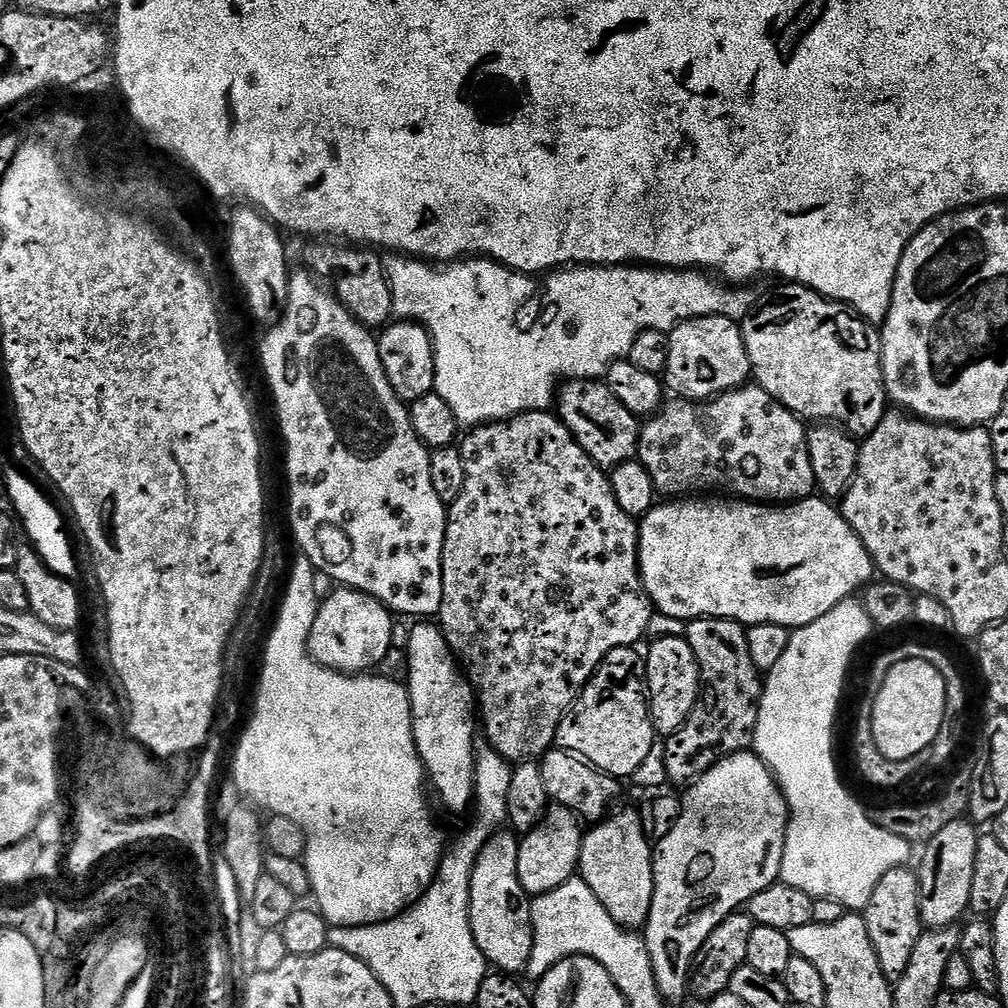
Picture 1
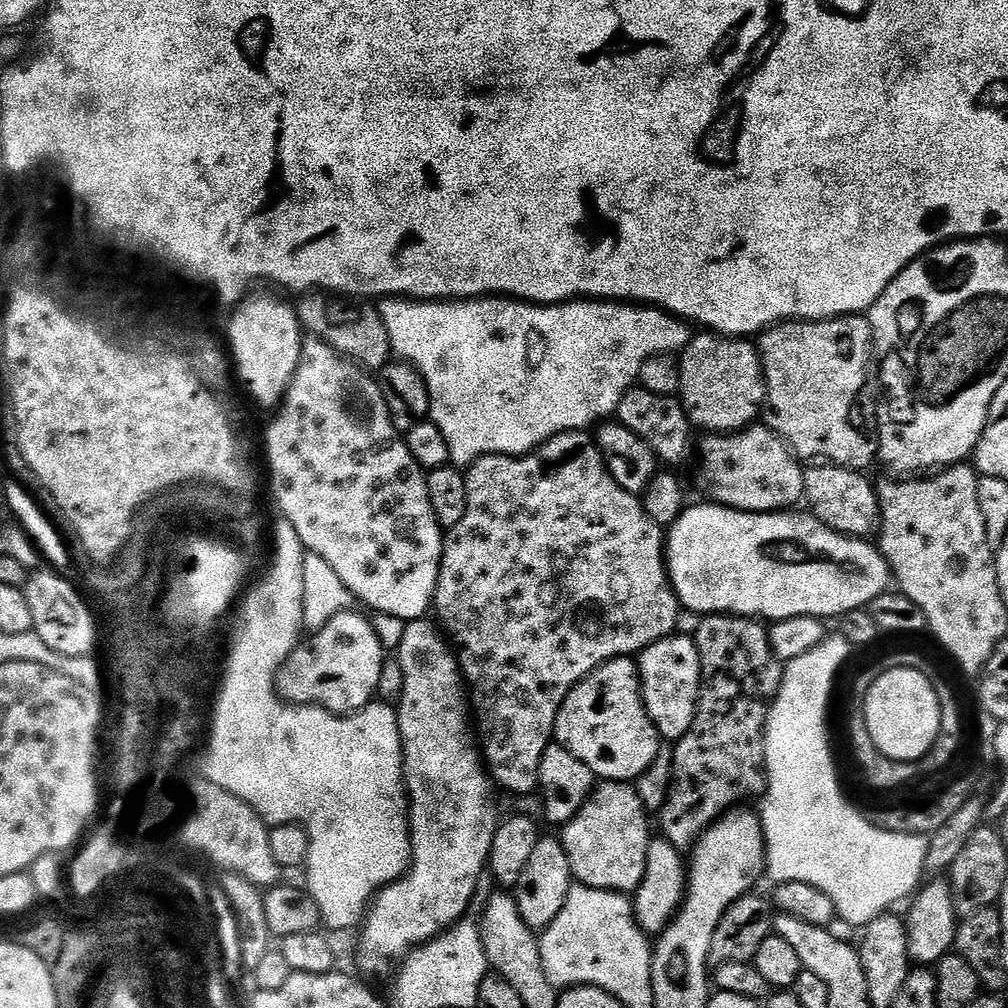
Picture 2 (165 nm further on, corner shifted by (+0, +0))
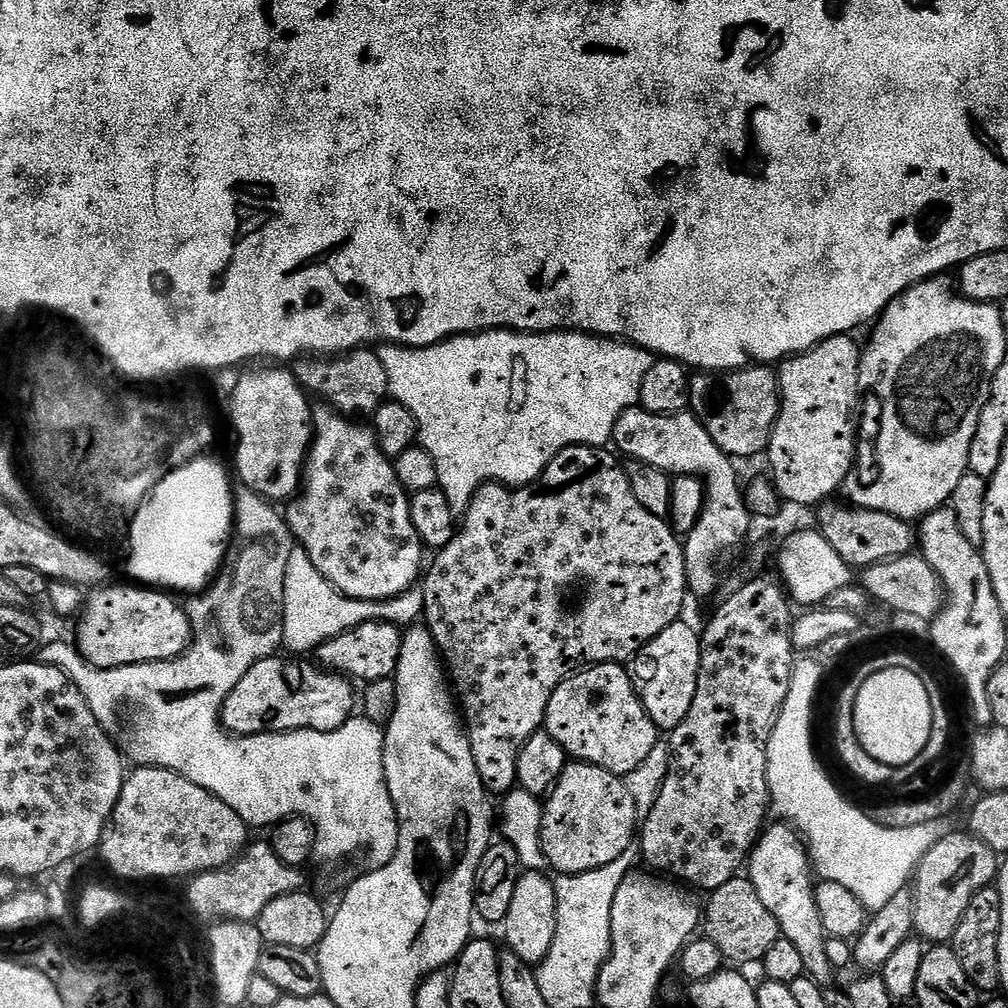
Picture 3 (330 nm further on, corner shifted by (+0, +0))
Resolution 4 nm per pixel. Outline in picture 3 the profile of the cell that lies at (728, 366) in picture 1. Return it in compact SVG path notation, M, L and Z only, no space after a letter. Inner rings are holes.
M749 366L723 374L696 374L688 386L690 411L706 426L718 450L728 456L756 456L767 453L770 434L780 413L778 376L771 367Z

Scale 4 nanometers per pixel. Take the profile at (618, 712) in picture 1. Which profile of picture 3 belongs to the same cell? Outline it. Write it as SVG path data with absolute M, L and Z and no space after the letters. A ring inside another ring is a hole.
M620 662L593 664L562 681L546 706L544 728L573 761L605 768L621 778L641 766L658 741L658 730L634 690L627 667Z

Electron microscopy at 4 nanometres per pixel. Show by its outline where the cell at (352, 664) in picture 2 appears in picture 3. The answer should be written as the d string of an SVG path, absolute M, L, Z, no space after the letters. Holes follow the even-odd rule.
M273 654L259 660L230 690L220 712L225 732L234 736L257 736L263 732L297 732L305 728L315 732L333 732L351 720L358 700L352 697L353 681L338 672L327 671L304 658L283 660Z

